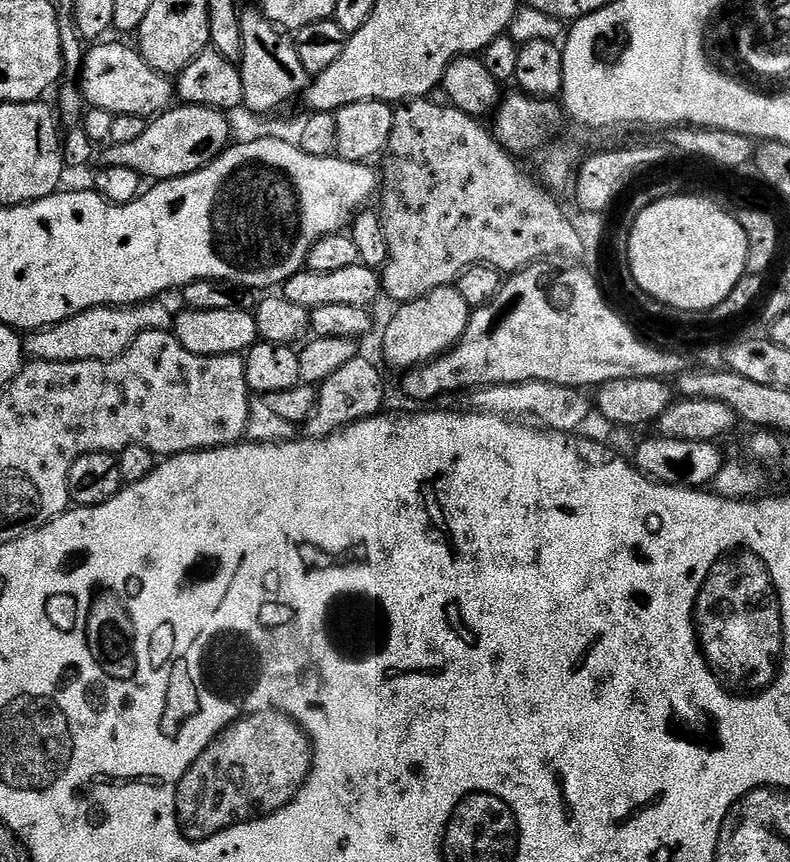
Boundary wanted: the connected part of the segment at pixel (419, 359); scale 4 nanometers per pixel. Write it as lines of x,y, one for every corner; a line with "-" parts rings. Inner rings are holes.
455,286
430,290
422,298
395,309
382,334
382,354
392,366
407,370
443,355
460,340
469,324
470,309

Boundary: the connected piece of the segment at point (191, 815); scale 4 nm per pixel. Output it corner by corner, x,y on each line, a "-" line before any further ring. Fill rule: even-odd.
274,704
270,708
248,708
248,712
240,712
240,716
236,716
236,720
228,720
228,724
224,724
224,728
220,728
220,732
212,736
212,740
202,740
194,753
196,760
192,760
192,764
184,768
184,784
176,788
176,812
180,812
176,820
180,820
184,828
173,828
173,833
175,837
189,839
196,843
196,836
200,836
200,832
212,832
212,828
220,828
220,824
228,824
228,820
236,820
236,816
248,816
248,812
268,812
268,808
276,808
276,804
284,808
291,802
293,797
300,792
301,785
304,784
304,768
311,770
308,767
308,758
312,757
312,740
299,717
292,712
280,712
280,704

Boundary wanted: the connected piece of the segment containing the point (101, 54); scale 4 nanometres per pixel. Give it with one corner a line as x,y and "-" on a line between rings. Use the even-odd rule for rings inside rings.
108,42
97,43
84,53
84,63
80,65
78,73
78,87
83,103
108,111
113,116
152,118
169,111
174,100
173,81
155,72
135,47
104,43

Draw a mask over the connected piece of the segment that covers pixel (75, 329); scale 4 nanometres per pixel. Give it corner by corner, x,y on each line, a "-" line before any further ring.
154,299
147,300
145,304
133,304
127,308
110,308
107,306
91,308
90,310
86,310
82,314
78,314
74,318
63,320
62,322
58,322
57,324
52,324
48,328
38,328
36,329
36,331
27,333
27,335
23,337
22,343
24,345
25,357
31,358
32,360
45,360
46,362
70,362
71,360
113,360
114,358
118,358
119,356
121,356
123,352
127,350
129,346
131,346
132,343
134,343
134,341
139,338
140,335
142,335
143,332
167,332
173,327
173,313
168,313
167,306
160,303
161,301
159,299

